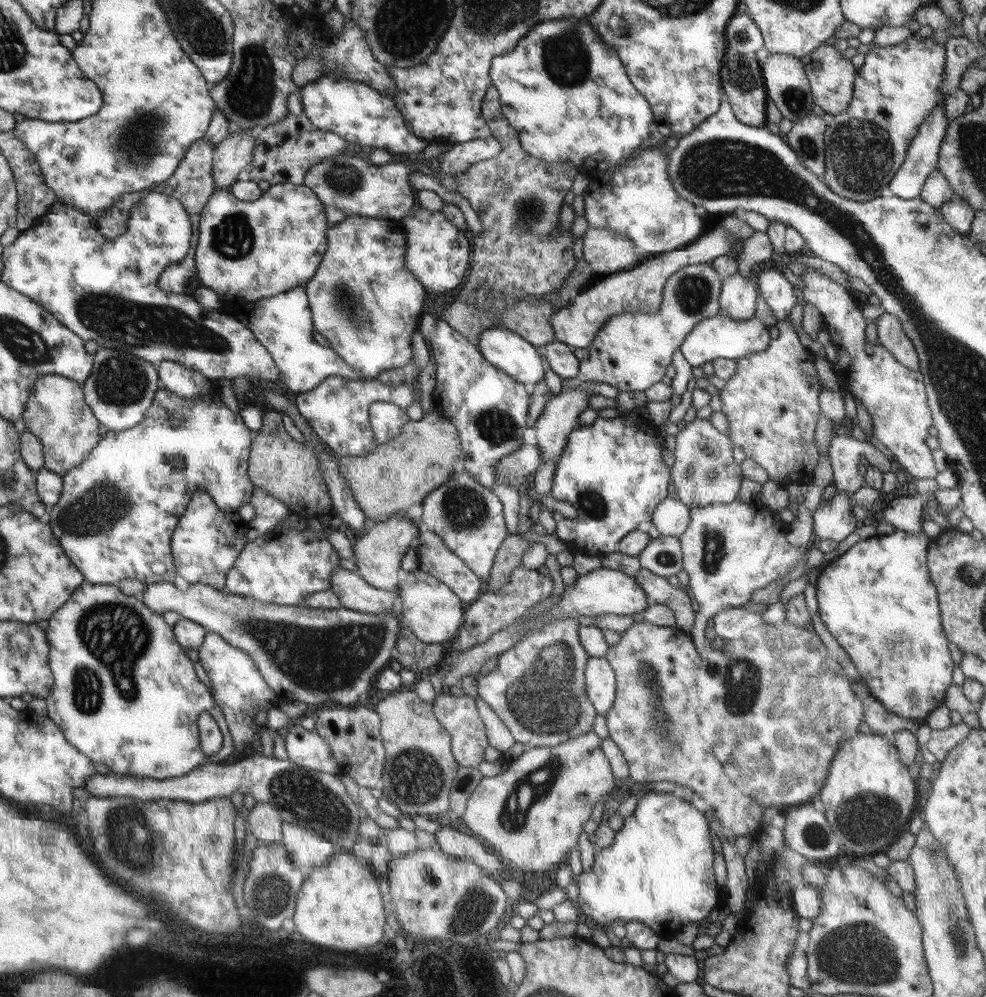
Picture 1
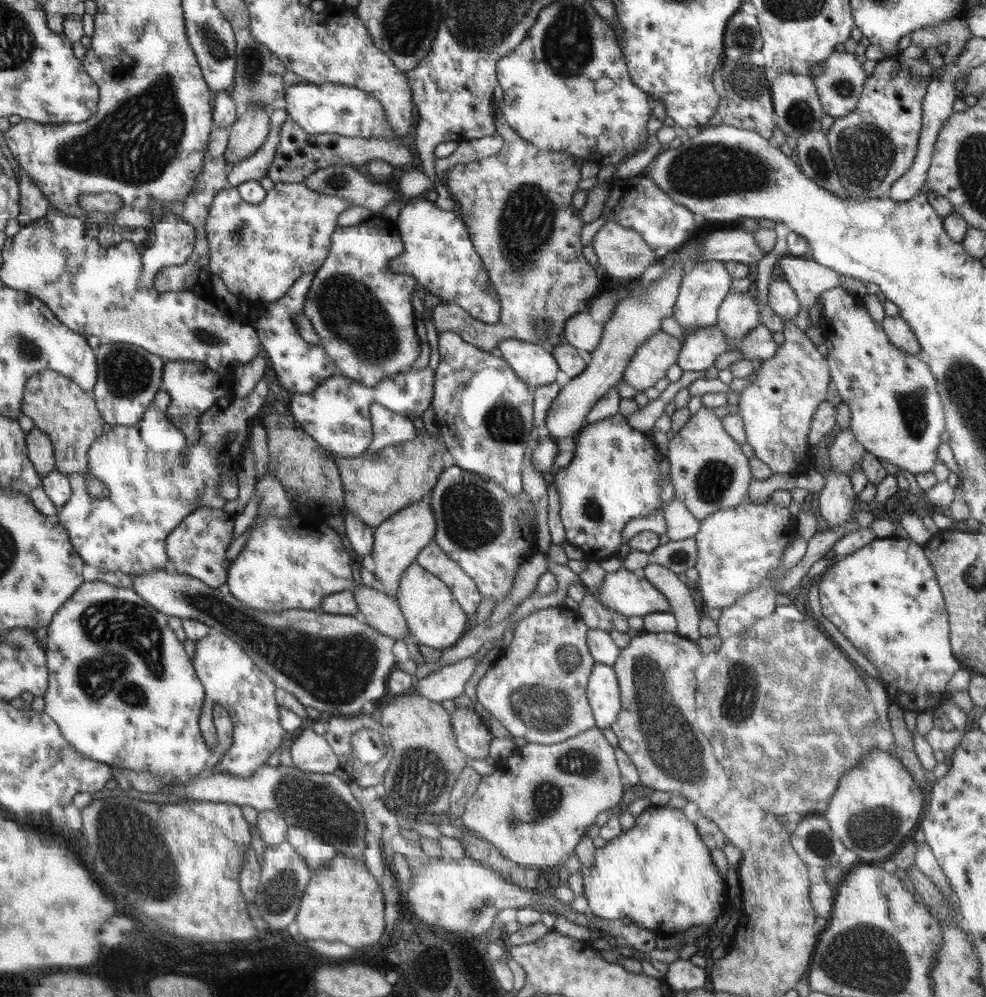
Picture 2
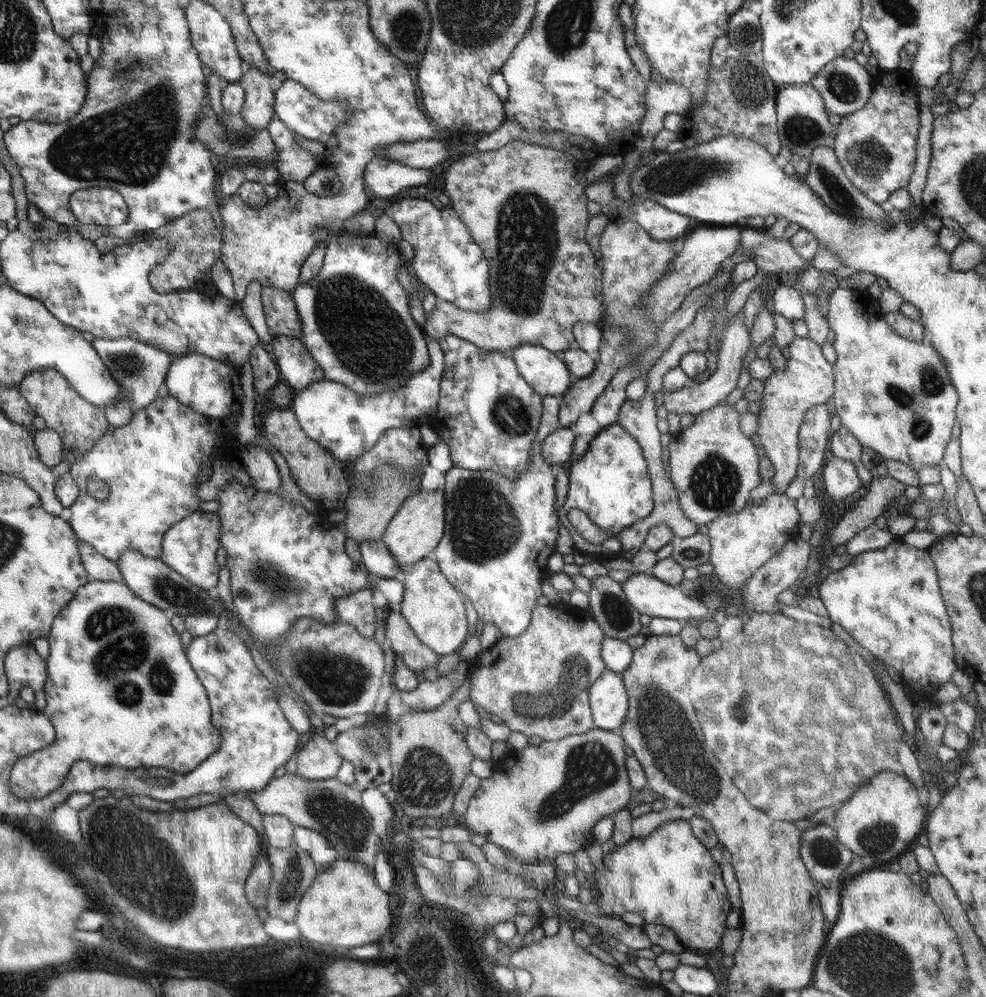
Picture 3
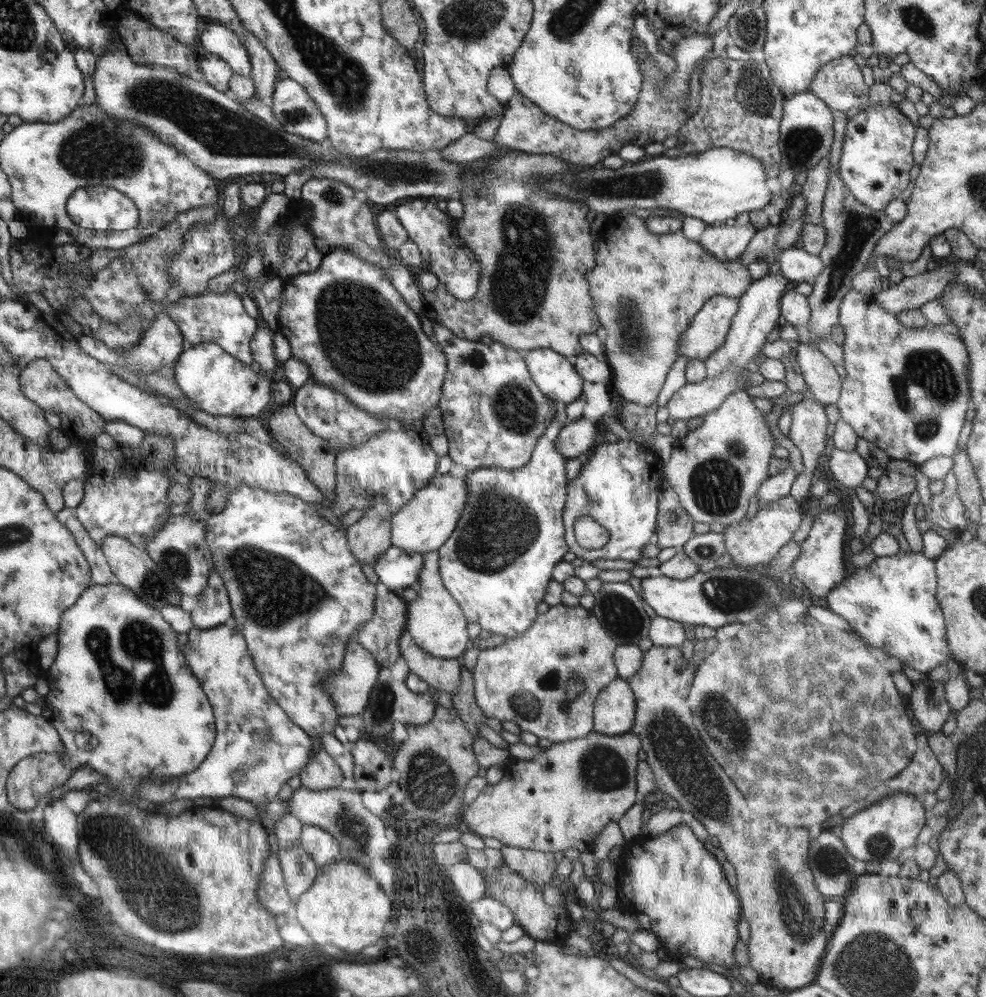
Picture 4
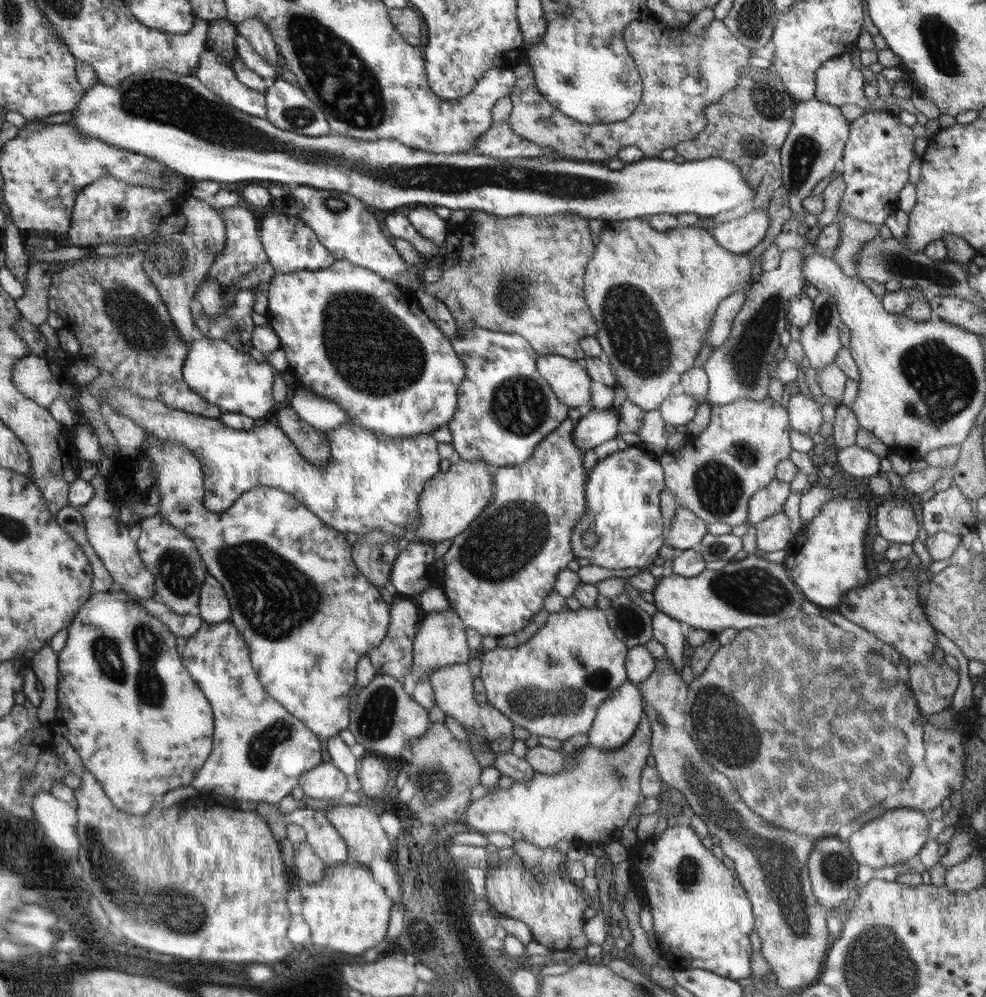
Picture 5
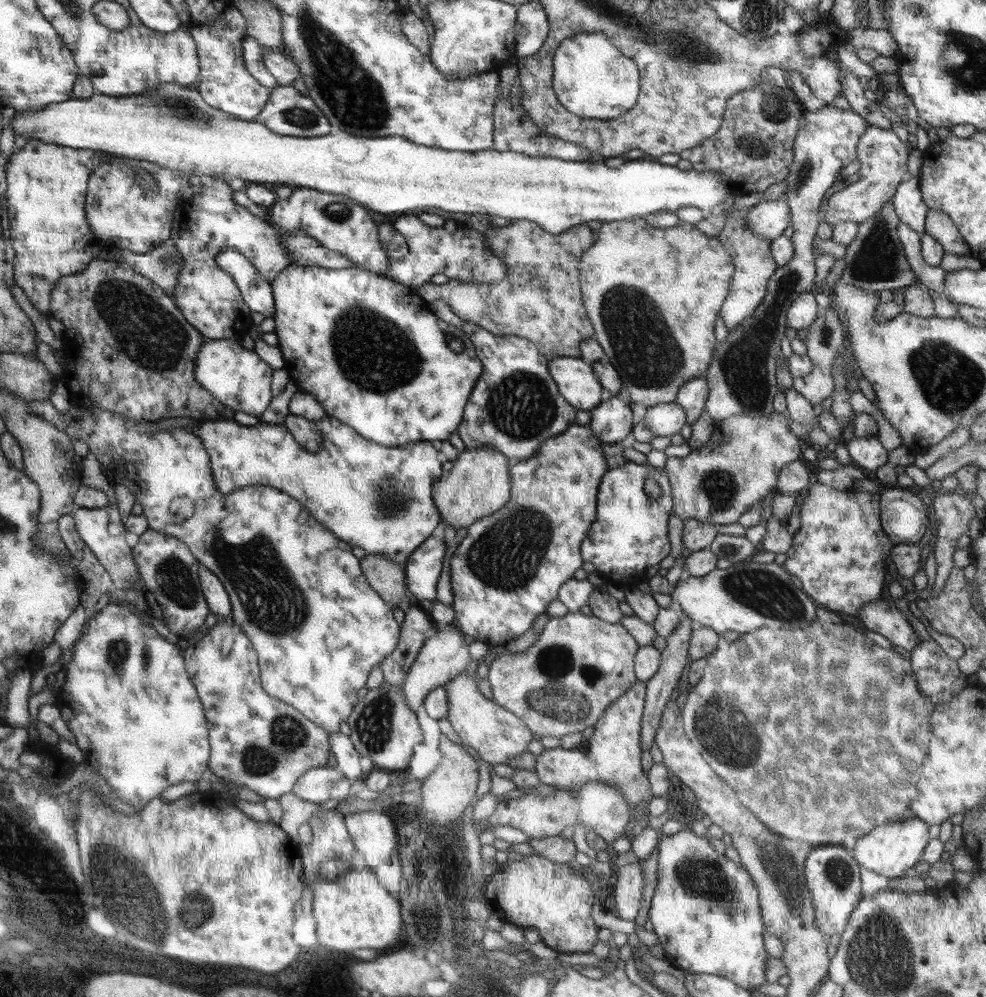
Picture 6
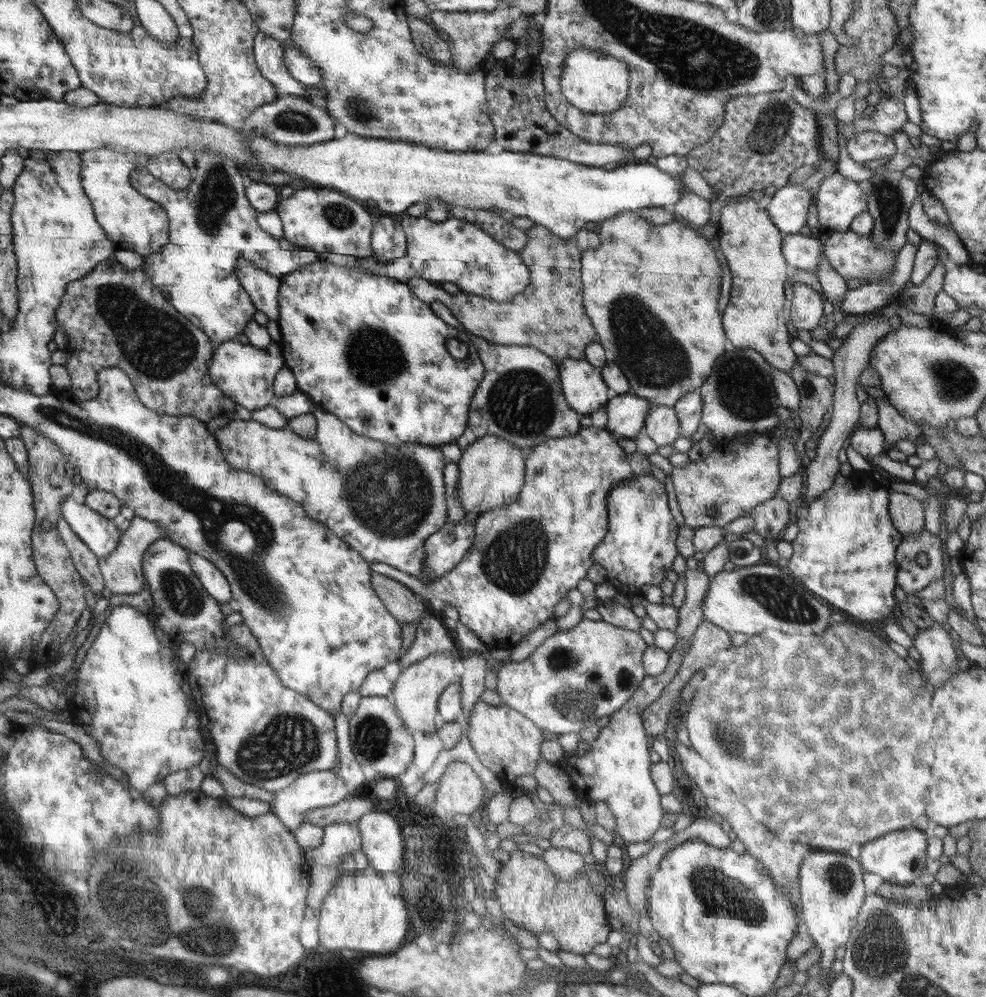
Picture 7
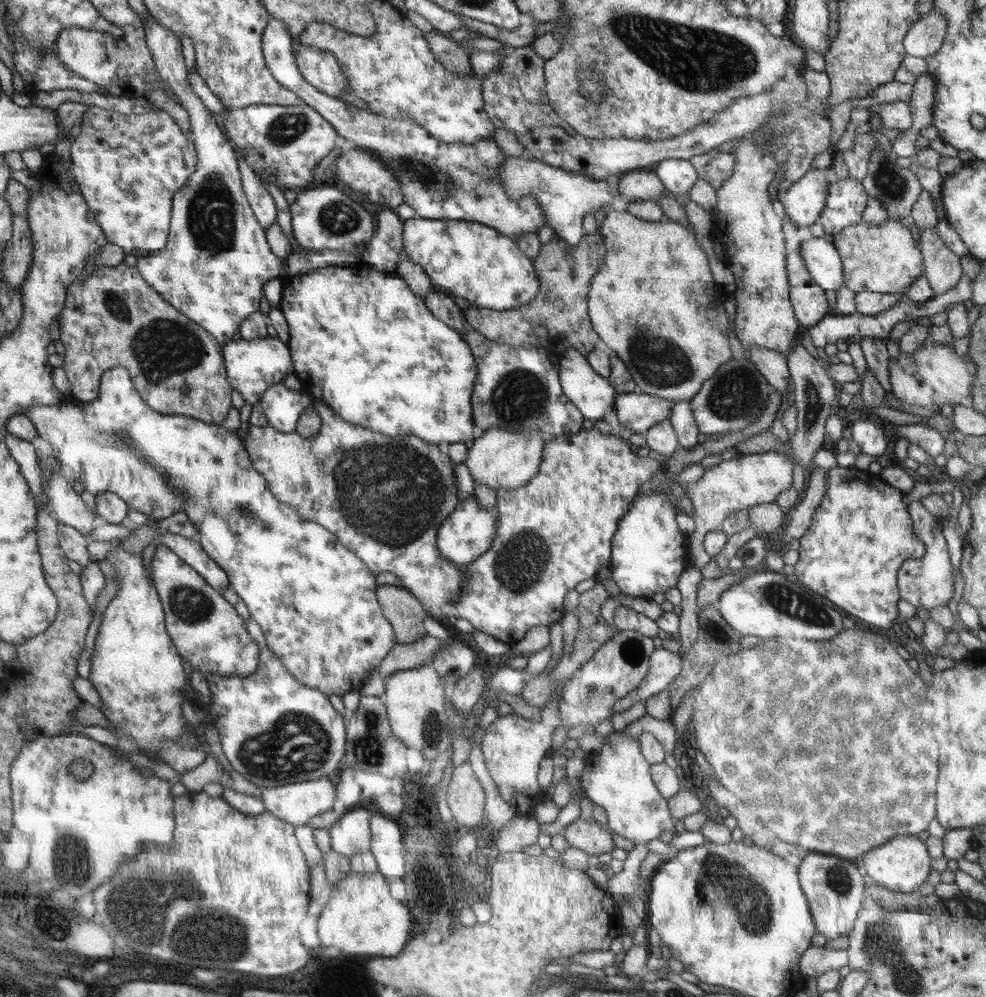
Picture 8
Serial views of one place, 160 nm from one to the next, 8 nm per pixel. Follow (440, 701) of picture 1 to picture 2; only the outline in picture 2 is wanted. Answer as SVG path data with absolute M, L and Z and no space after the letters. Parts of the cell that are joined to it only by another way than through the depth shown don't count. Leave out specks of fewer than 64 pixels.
M459 704L451 713L451 725L458 739L458 747L468 756L469 763L483 760L490 754L489 746L493 736L482 720L476 711Z

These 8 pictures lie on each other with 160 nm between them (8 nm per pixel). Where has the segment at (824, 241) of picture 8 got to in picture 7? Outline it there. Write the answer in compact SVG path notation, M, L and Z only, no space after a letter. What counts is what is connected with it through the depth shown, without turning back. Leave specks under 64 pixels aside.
M784 234L782 243L782 254L786 259L787 265L798 270L808 270L818 276L817 266L824 257L819 237L814 238L810 235Z

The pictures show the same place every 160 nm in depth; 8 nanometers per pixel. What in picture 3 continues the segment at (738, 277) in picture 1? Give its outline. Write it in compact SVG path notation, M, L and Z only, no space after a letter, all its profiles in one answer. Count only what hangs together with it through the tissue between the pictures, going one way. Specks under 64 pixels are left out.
M740 311L729 320L723 336L719 342L719 351L717 352L717 368L705 381L700 383L690 383L679 391L666 391L663 395L662 404L665 406L668 414L690 414L698 415L712 410L713 406L722 403L725 398L737 386L740 378L740 369L742 360L746 356L751 346L749 330L744 322L743 312Z

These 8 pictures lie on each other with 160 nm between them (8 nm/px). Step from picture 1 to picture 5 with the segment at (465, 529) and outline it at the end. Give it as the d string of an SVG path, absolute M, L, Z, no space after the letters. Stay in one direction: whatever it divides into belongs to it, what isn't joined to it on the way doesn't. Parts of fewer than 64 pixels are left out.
M566 418L554 432L548 434L543 441L540 441L534 456L523 465L497 467L494 469L495 485L493 486L494 492L491 504L483 508L483 512L468 525L464 532L460 533L458 537L453 538L451 546L448 547L448 551L442 557L444 569L440 585L450 602L450 607L463 619L464 626L476 630L482 636L490 635L500 638L500 636L510 635L512 632L518 632L518 630L521 631L522 628L526 628L530 624L532 616L538 614L544 608L544 601L548 593L555 589L555 580L558 574L560 574L561 570L566 569L570 560L575 559L572 550L570 550L571 530L574 529L576 521L579 521L580 517L583 516L587 502L586 472L584 472L584 466L582 466L582 452L580 452L581 448L574 443L575 423L574 419Z

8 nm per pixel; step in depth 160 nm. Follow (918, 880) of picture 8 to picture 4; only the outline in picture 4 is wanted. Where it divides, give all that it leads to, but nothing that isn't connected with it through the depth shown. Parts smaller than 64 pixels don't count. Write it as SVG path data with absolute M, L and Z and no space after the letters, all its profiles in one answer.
M897 792L873 802L865 809L859 810L850 818L847 818L840 826L839 837L846 845L848 852L855 858L864 862L880 862L884 859L896 860L903 850L910 848L916 842L916 837L926 822L926 809L922 805L922 798L906 792Z

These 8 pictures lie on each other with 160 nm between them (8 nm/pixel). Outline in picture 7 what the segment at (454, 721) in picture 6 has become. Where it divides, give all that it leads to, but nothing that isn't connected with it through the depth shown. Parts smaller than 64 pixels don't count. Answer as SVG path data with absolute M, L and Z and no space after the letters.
M480 700L471 708L467 722L470 744L480 762L488 767L506 787L513 787L515 778L522 775L532 776L536 763L540 760L540 745L544 742L541 728L508 705L497 707Z

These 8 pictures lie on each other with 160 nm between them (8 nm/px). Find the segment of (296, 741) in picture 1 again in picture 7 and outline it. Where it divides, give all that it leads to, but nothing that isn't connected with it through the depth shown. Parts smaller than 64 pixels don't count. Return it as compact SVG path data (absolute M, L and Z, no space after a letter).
M315 770L304 773L291 782L287 788L275 793L275 797L269 803L271 811L282 821L288 830L294 832L303 822L303 814L313 808L324 808L334 806L340 800L348 796L348 785L343 778L340 778L334 770Z

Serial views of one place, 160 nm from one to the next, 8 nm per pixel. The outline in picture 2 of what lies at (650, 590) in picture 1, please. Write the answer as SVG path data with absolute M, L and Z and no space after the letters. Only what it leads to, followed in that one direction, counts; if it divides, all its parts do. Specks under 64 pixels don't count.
M656 563L644 567L644 577L668 599L670 613L677 620L676 634L697 642L701 637L699 625L704 612L692 597L687 583L680 581L678 573Z

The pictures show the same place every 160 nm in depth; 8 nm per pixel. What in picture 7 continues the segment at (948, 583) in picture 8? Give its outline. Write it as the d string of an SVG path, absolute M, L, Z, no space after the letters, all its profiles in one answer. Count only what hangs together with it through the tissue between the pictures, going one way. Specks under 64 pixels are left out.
M923 528L916 534L903 537L896 549L896 566L898 566L897 583L907 594L926 588L930 582L936 579L942 579L944 576L944 560L942 559L942 542L939 536L932 536Z

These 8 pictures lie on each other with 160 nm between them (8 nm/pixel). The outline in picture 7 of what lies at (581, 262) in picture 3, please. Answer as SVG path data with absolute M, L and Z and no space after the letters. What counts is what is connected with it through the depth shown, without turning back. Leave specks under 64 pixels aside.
M534 225L525 232L528 242L517 253L531 272L531 285L515 294L511 301L498 302L463 290L450 294L441 285L420 278L412 279L407 284L424 302L443 302L468 333L504 346L538 347L556 363L561 363L565 358L585 360L587 346L591 342L599 342L599 335L586 316L583 305L580 261L584 251L600 246L599 234L597 230L584 228L574 237L563 239L540 225Z

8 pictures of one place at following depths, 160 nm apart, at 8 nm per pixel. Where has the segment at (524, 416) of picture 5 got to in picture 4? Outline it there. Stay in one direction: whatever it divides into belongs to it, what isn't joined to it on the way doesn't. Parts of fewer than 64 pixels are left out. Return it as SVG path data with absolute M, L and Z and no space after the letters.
M433 322L433 333L444 354L448 354L448 378L444 377L439 398L440 413L444 426L444 435L449 440L449 457L468 470L500 468L514 470L523 468L531 460L531 454L538 440L555 420L554 402L536 386L527 369L524 353L504 346L501 342L472 341L460 338L437 322Z

